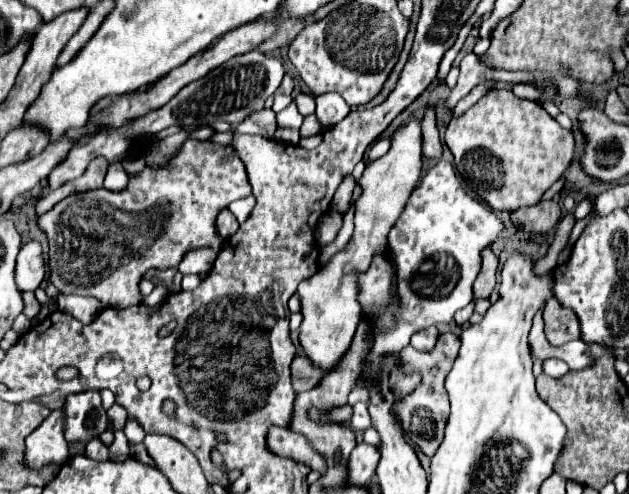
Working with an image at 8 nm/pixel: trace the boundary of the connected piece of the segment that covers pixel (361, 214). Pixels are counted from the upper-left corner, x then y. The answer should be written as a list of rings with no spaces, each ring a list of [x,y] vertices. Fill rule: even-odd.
[[[409,118],[407,124],[397,128],[391,136],[391,148],[385,156],[369,162],[363,178],[361,188],[363,194],[355,204],[355,232],[343,252],[335,254],[329,264],[325,264],[317,274],[303,280],[299,284],[299,298],[301,298],[301,332],[299,344],[303,346],[307,358],[321,370],[323,376],[339,364],[341,356],[347,354],[351,340],[355,336],[355,328],[359,324],[357,314],[361,316],[361,308],[355,300],[357,296],[357,280],[355,270],[367,270],[375,252],[387,248],[387,232],[393,228],[395,220],[403,212],[411,192],[417,188],[421,180],[421,166],[423,166],[423,152],[421,152],[421,118]]]

